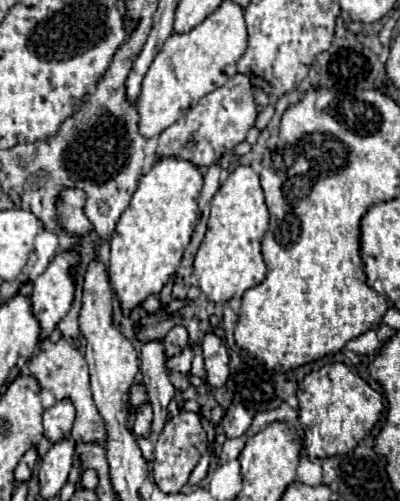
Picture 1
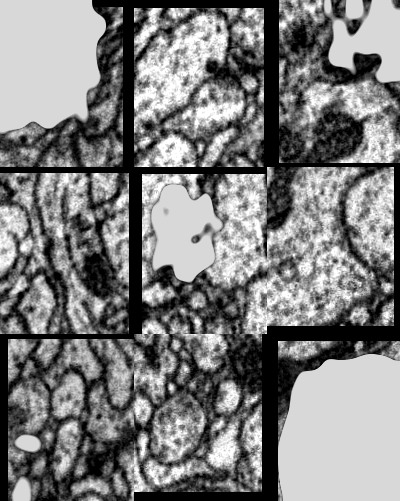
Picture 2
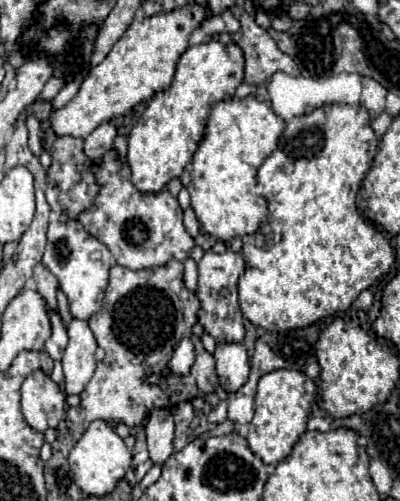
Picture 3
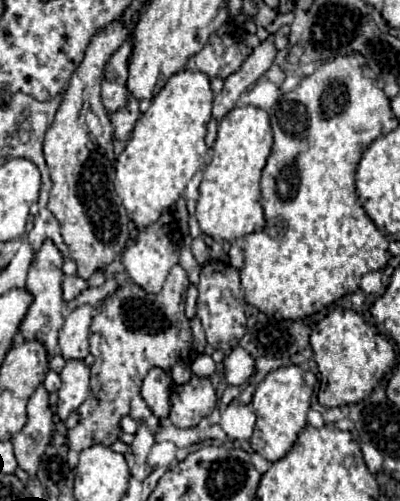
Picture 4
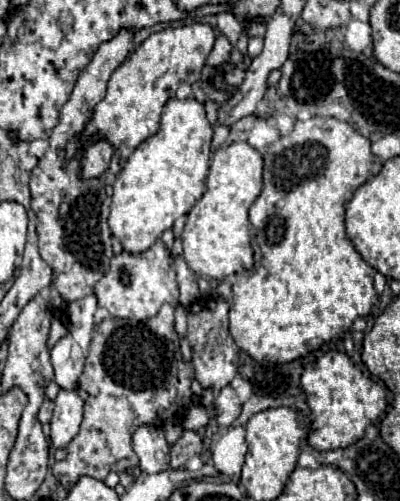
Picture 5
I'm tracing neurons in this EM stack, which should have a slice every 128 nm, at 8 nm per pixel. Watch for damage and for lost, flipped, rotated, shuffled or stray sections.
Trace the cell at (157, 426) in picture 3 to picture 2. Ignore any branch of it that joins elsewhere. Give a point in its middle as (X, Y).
(143, 410)

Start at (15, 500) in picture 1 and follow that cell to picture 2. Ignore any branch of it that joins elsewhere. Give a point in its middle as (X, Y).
(40, 466)

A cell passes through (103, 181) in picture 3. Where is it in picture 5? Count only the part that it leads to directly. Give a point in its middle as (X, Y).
(136, 288)

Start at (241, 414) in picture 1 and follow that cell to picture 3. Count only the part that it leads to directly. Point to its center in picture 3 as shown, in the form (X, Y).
(233, 362)

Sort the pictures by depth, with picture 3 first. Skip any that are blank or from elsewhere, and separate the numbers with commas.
3, 5, 4, 2, 1

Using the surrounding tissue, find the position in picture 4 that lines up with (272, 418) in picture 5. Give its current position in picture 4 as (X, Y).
(281, 377)

